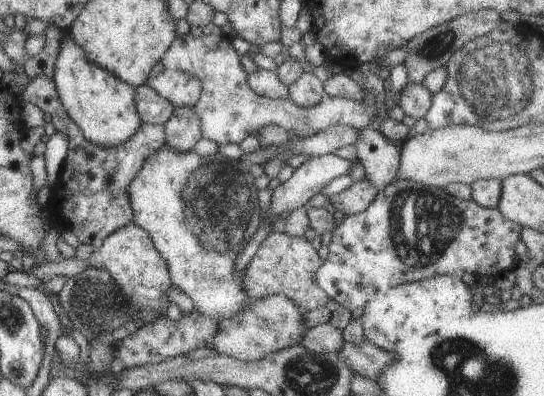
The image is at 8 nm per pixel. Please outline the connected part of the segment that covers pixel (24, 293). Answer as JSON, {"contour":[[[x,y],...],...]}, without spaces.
{"contour":[[[27,287],[19,288],[17,296],[29,303],[40,325],[47,329],[49,347],[54,346],[59,336],[65,333],[65,329],[61,325],[59,315],[55,313],[51,301],[49,301],[49,296],[41,290]]]}

